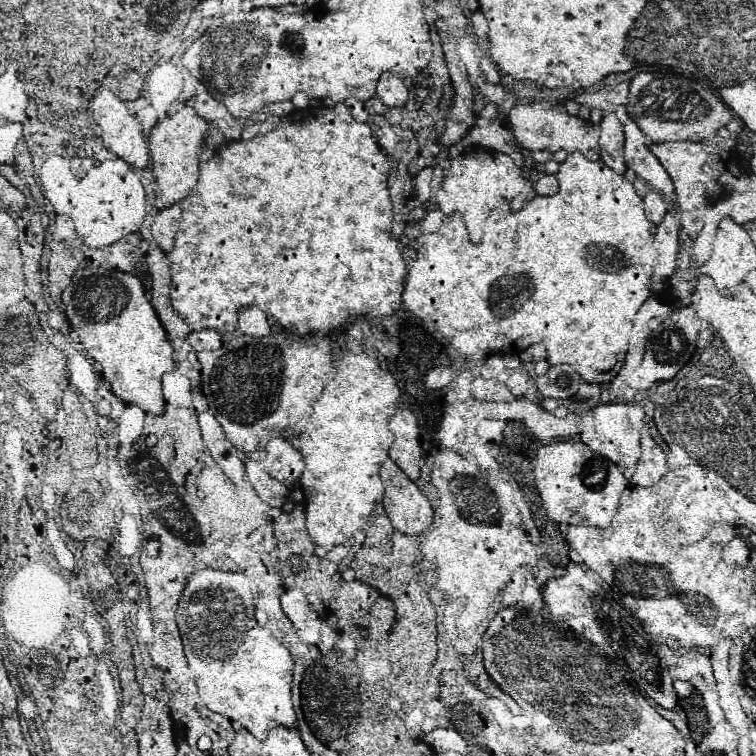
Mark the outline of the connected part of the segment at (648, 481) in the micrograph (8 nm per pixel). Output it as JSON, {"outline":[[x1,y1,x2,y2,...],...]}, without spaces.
{"outline":[[649,435,641,439,641,445,643,445,643,453,635,467,635,475,631,483,639,487,651,487,669,471,669,465,667,465,665,451]]}

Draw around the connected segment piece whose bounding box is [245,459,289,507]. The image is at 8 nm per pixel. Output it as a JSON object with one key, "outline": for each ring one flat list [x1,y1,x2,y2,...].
{"outline":[[245,461,245,467,247,467,247,479,249,483,255,487,257,495,267,501,271,507,281,507,285,495,289,493,289,487,285,487,283,483,275,481,269,473,265,473,261,469,261,463,257,461]]}

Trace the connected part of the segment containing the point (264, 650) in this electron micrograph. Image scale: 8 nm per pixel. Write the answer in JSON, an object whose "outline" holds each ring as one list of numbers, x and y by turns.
{"outline":[[199,569,187,575,181,599,175,609,175,623,183,641,183,651,189,663,193,681,197,683,199,697,205,707,213,713,221,713,227,719,237,721,241,727,249,729,255,737,263,739,273,725,291,725,295,721,291,703,291,671,293,657,289,649,265,627,255,621,253,615,255,597,249,589,249,581,243,573,231,573,221,569]]}

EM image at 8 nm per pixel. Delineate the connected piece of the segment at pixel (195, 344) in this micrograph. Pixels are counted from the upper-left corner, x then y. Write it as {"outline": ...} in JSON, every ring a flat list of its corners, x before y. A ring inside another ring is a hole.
{"outline":[[203,329,203,331,195,331,195,333,189,333,187,337,187,343,193,347,193,349,217,349,221,345,219,341,219,333,211,331,211,329]]}

